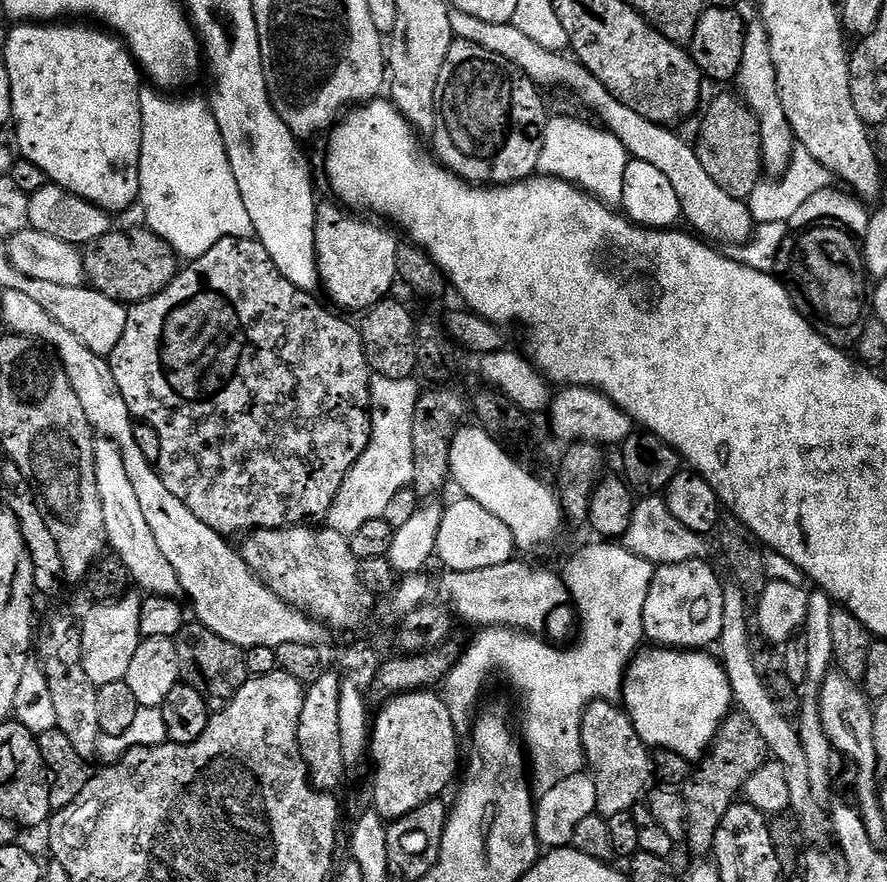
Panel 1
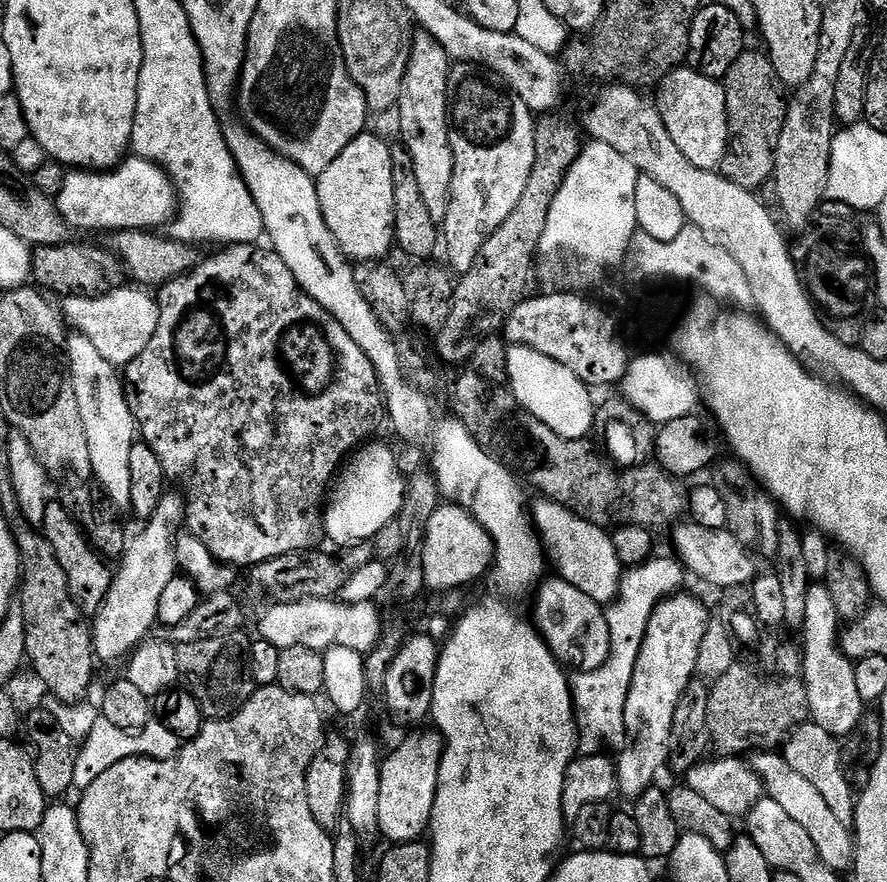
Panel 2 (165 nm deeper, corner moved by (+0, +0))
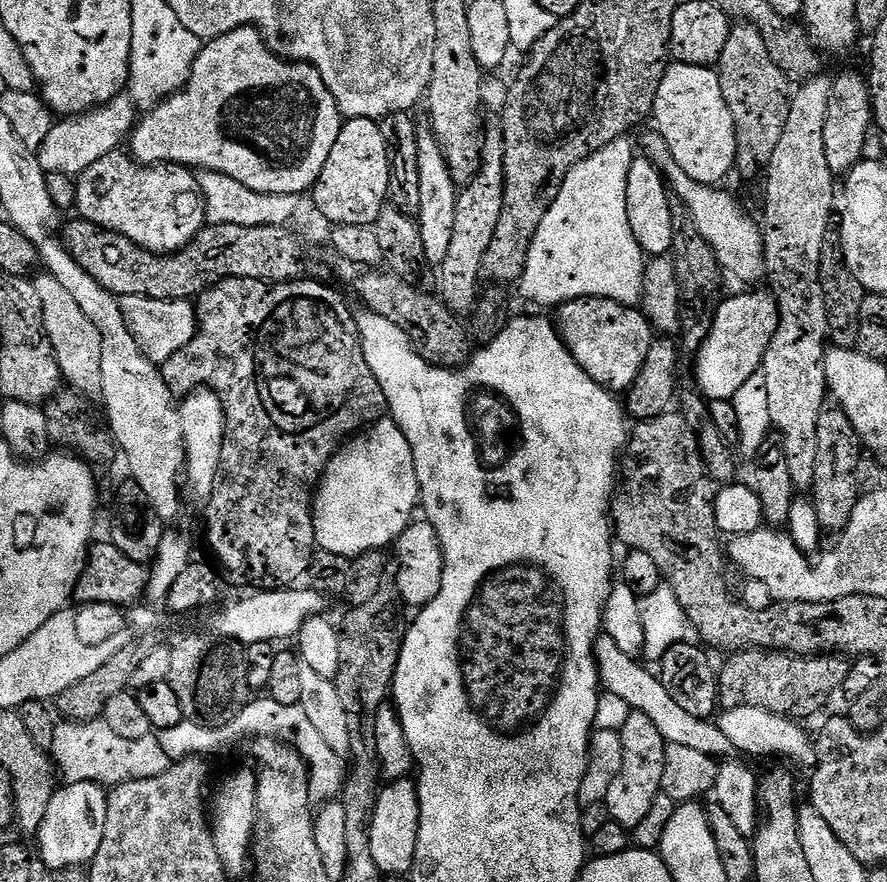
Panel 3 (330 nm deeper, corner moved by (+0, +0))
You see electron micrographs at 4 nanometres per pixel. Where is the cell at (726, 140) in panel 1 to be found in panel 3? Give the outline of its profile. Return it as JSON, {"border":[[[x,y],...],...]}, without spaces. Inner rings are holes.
{"border":[[[743,22],[737,23],[730,38],[726,38],[726,50],[722,50],[718,73],[737,136],[735,171],[752,180],[767,169],[778,141],[782,139],[782,130],[786,130],[786,118],[792,105],[790,88],[788,92],[790,81],[782,70],[778,70],[770,50],[766,50],[762,34],[758,34],[753,24]]]}

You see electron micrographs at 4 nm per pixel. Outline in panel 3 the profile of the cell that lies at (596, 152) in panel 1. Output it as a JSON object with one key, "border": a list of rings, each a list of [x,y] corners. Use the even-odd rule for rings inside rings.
{"border":[[[619,136],[614,142],[602,146],[590,158],[576,164],[560,187],[558,198],[546,212],[530,242],[524,273],[520,275],[518,289],[524,300],[541,304],[544,308],[557,306],[578,298],[610,298],[633,306],[643,298],[643,280],[646,265],[645,250],[630,226],[628,213],[628,179],[634,159],[631,139]]]}

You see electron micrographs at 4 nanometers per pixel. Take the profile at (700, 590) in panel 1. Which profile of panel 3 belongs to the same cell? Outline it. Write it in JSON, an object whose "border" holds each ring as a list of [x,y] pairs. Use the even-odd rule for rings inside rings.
{"border":[[[629,711],[626,726],[620,728],[619,734],[622,738],[622,770],[618,778],[614,778],[604,803],[609,807],[611,820],[631,830],[642,822],[642,818],[646,818],[650,806],[654,806],[654,798],[661,795],[668,744],[658,732],[658,726],[641,712]]]}

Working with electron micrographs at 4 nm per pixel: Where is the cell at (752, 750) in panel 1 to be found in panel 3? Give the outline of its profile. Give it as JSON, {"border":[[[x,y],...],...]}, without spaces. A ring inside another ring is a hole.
{"border":[[[737,652],[725,660],[728,661],[724,668],[722,664],[718,672],[720,699],[725,705],[749,704],[797,722],[827,706],[828,699],[843,689],[850,667],[840,654],[793,656],[791,652]]]}

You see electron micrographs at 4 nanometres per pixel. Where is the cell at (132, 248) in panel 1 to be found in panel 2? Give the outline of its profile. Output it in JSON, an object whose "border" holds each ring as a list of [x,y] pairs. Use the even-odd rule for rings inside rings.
{"border":[[[69,242],[59,244],[56,248],[54,246],[36,248],[32,254],[32,280],[45,293],[53,294],[52,292],[57,292],[57,297],[60,298],[66,296],[105,296],[107,292],[112,292],[115,288],[121,287],[122,280],[120,280],[120,276],[122,277],[122,268],[115,255],[108,250],[103,252],[96,244],[75,244],[75,242]]]}

